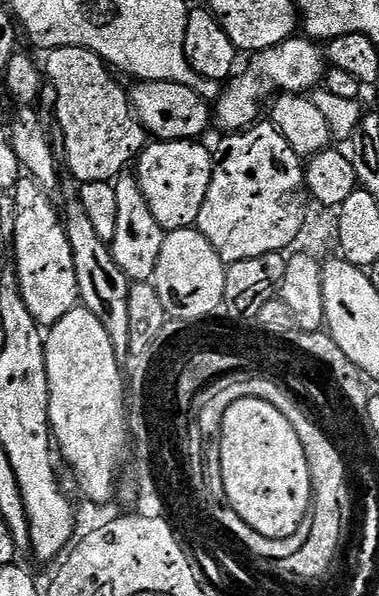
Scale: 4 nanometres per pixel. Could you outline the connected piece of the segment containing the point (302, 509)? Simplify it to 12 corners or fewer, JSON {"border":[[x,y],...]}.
{"border":[[266,400],[220,415],[228,503],[262,536],[312,509],[306,452]]}

